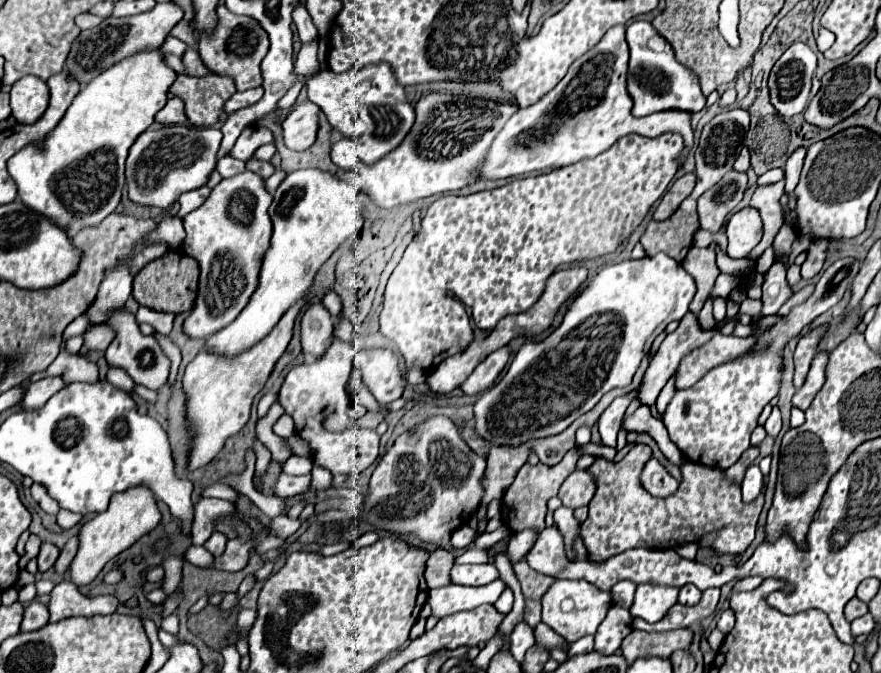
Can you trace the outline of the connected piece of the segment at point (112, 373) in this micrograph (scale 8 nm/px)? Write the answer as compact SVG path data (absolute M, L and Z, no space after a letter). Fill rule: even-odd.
M109 367L109 371L107 371L107 381L111 383L111 385L115 385L115 387L121 387L123 391L133 391L133 379L127 375L127 371L125 369L121 369L121 367Z

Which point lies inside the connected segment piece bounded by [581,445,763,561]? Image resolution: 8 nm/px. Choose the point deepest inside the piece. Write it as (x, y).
(622, 515)

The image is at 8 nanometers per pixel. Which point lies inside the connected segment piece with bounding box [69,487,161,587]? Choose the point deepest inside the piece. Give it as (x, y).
(133, 513)

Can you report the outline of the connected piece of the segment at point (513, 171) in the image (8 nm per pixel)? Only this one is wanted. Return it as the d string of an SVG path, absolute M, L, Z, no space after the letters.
M617 25L611 27L591 51L569 67L567 75L555 85L553 91L549 91L535 105L517 109L517 113L509 117L481 161L477 181L495 181L531 171L565 167L581 159L593 159L629 133L646 137L657 137L665 132L681 133L689 151L694 145L691 113L659 111L642 118L631 113L633 99L627 91L627 65L629 47L625 41L625 25Z

